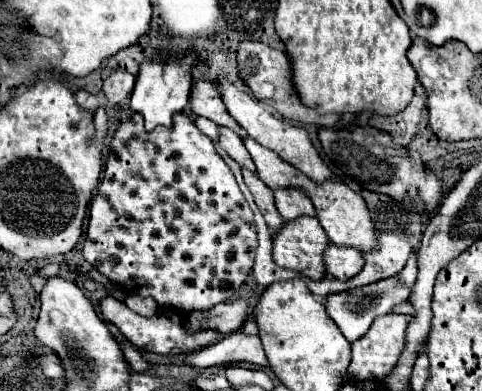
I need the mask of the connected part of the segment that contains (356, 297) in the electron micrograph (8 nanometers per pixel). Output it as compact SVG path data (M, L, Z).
M414 252L410 256L410 260L406 262L406 266L396 276L372 282L368 286L358 286L358 288L352 288L348 292L336 292L336 294L326 296L326 300L324 300L326 314L336 322L336 326L340 328L340 332L344 334L344 338L348 342L354 342L354 340L362 338L368 332L370 324L378 316L384 316L384 314L392 312L394 306L398 306L402 302L408 302L408 296L410 296L412 286L416 282L416 274L418 274L418 256Z

